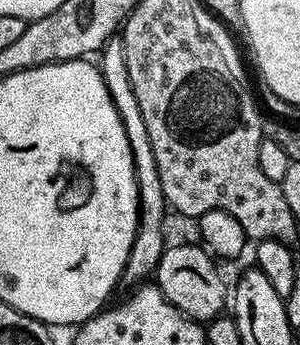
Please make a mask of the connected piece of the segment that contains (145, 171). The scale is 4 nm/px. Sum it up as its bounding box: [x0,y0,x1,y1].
[98,35,169,290]

